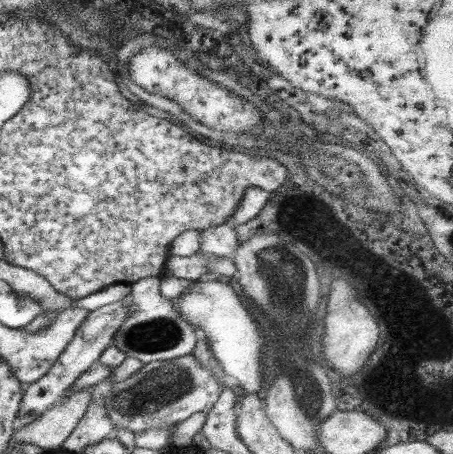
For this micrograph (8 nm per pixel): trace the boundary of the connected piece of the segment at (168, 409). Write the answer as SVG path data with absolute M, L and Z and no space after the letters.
M192 354L163 361L151 361L121 382L112 384L104 394L105 416L111 426L126 428L129 432L140 434L148 428L164 424L177 424L196 412L207 414L221 392L216 378L210 370L201 368Z

